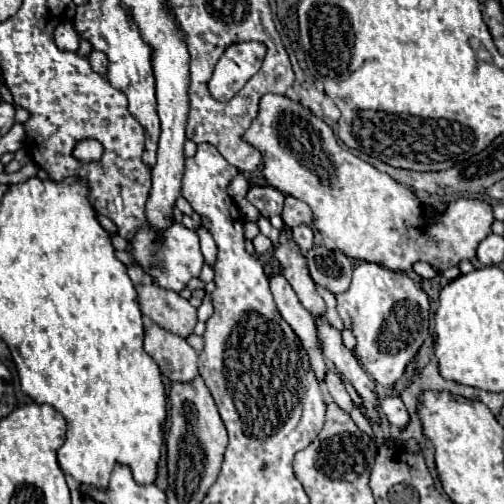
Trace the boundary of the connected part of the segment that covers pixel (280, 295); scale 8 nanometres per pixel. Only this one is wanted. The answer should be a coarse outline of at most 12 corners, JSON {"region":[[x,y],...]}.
{"region":[[283,275],[271,277],[281,317],[299,337],[323,385],[327,365],[315,319]]}

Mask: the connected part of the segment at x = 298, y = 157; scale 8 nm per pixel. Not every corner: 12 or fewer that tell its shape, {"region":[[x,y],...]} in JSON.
{"region":[[269,93],[243,139],[349,259],[471,261],[495,219],[413,191]]}

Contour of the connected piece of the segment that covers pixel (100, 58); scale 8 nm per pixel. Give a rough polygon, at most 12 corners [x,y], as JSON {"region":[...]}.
{"region":[[101,51],[89,55],[95,73],[107,73],[107,57]]}

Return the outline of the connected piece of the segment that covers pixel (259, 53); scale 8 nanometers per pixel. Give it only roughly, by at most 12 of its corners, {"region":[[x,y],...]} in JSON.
{"region":[[231,45],[209,81],[217,101],[231,99],[259,71],[265,45]]}

